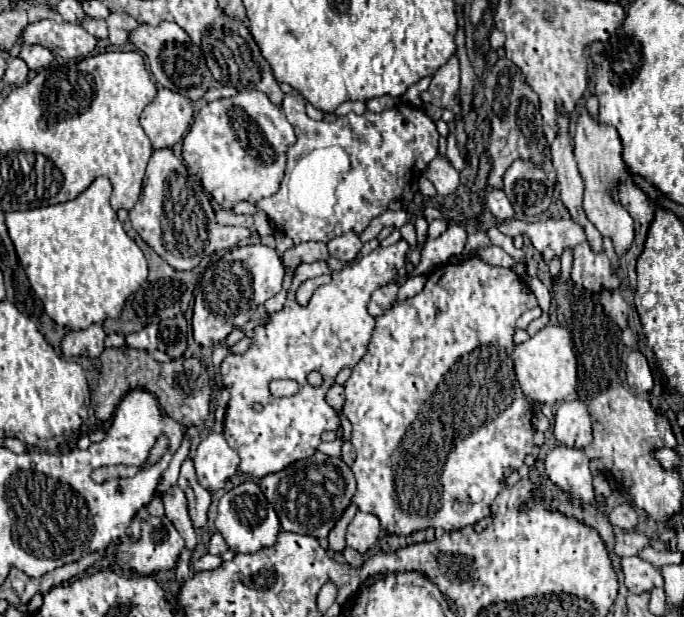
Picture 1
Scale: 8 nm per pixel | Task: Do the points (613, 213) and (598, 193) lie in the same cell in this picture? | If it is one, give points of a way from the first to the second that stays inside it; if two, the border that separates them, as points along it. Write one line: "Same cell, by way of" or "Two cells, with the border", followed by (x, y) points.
Same cell, by way of (601, 207)

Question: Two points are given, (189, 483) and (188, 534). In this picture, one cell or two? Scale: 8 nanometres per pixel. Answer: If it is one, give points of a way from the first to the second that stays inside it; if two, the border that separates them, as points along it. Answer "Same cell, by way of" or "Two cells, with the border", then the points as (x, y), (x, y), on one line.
Two cells, with the border (178, 484), (178, 486), (182, 488), (184, 494), (186, 495), (188, 512), (190, 518), (192, 519), (192, 524), (198, 531)

